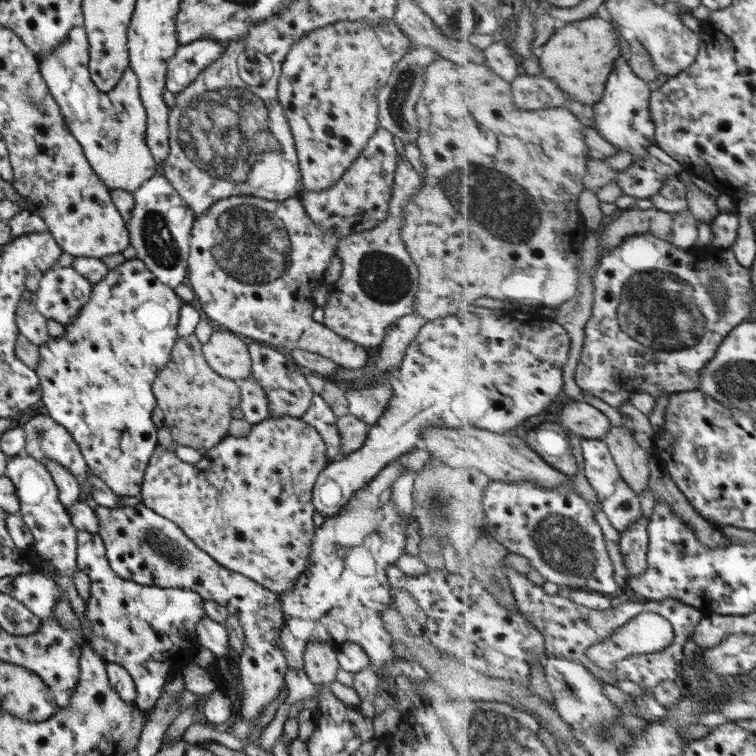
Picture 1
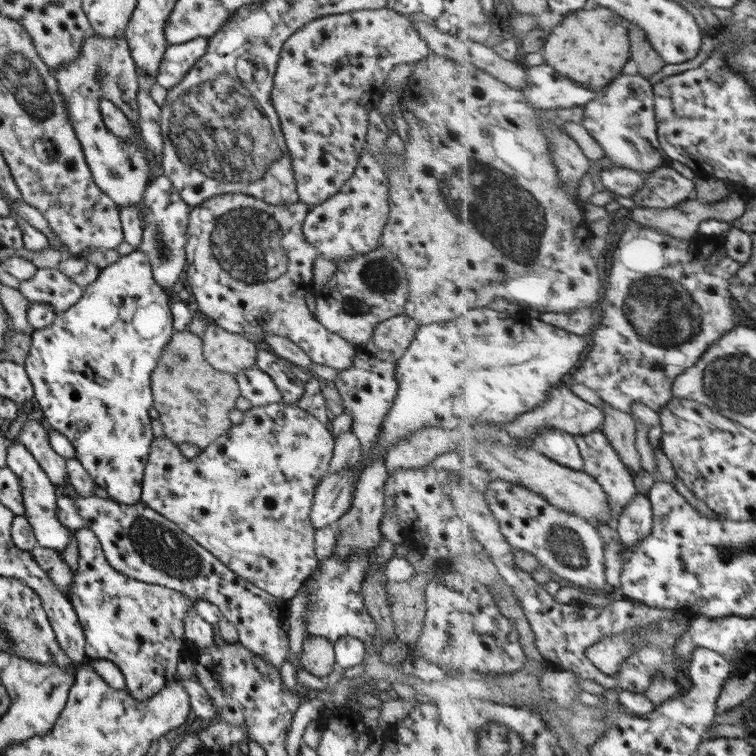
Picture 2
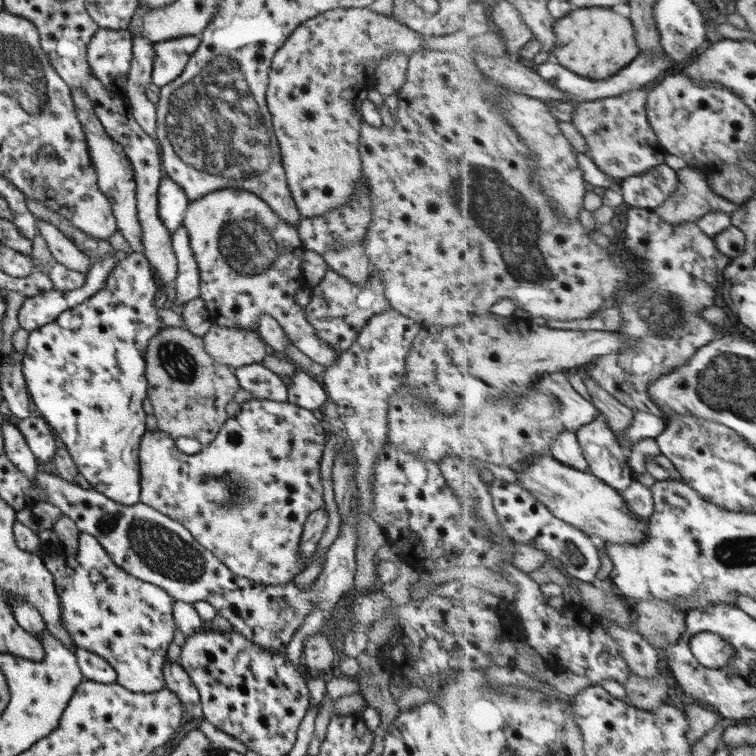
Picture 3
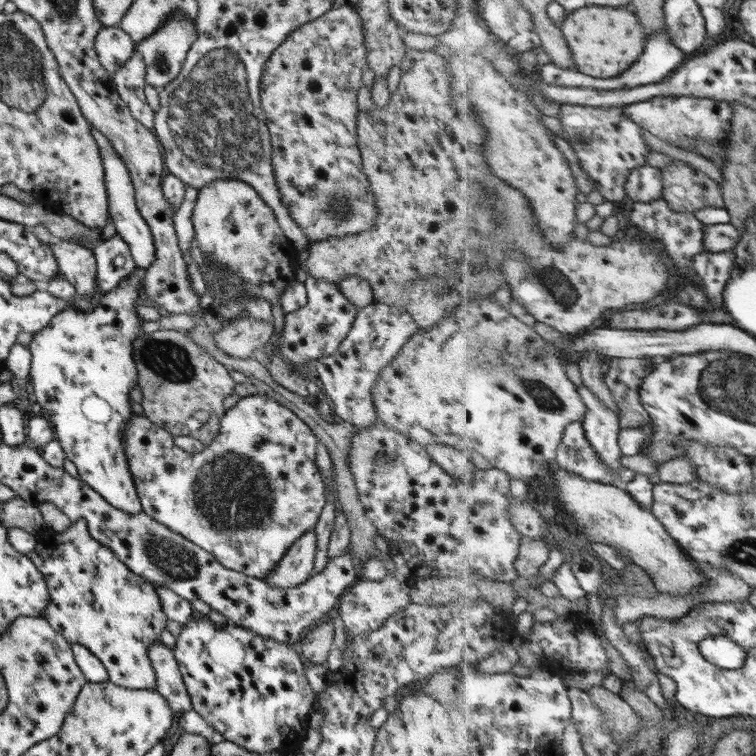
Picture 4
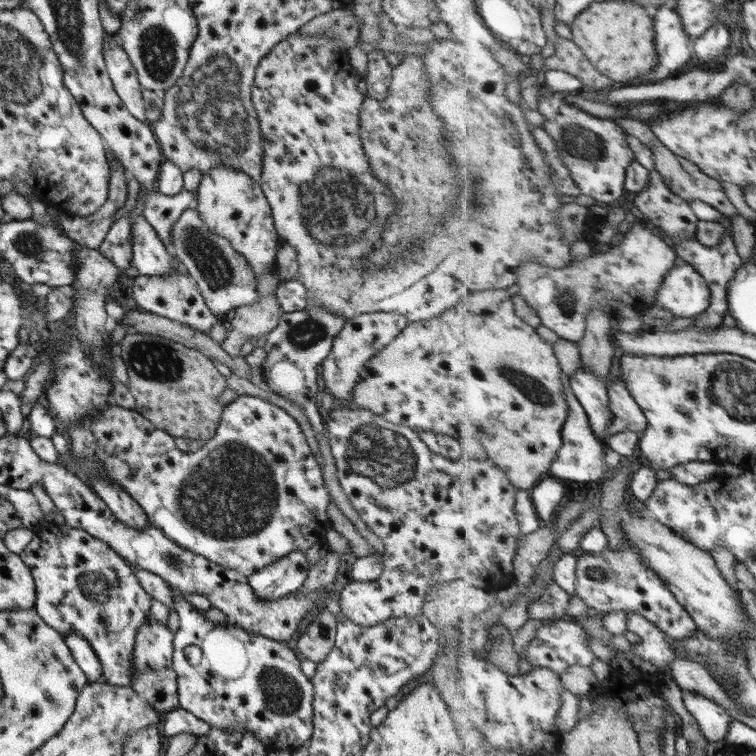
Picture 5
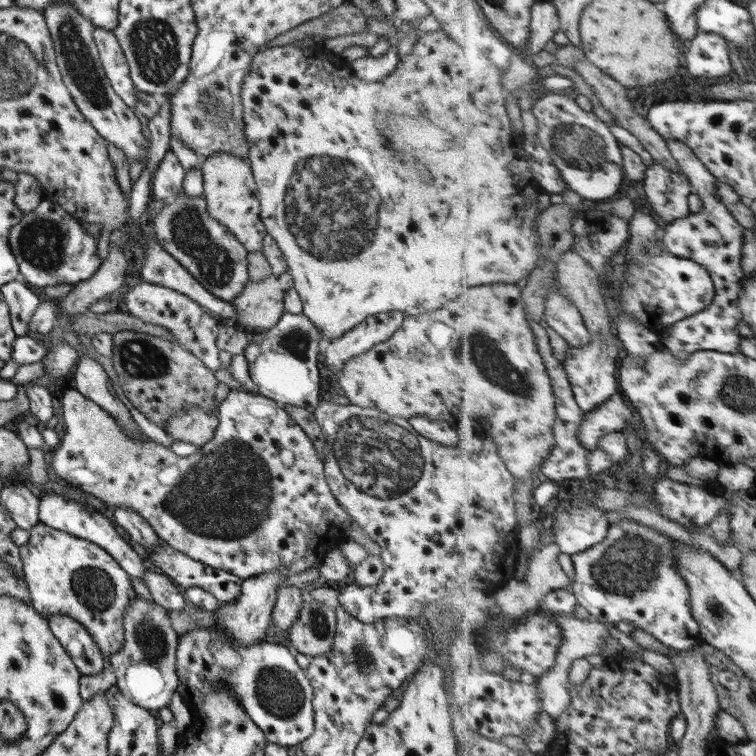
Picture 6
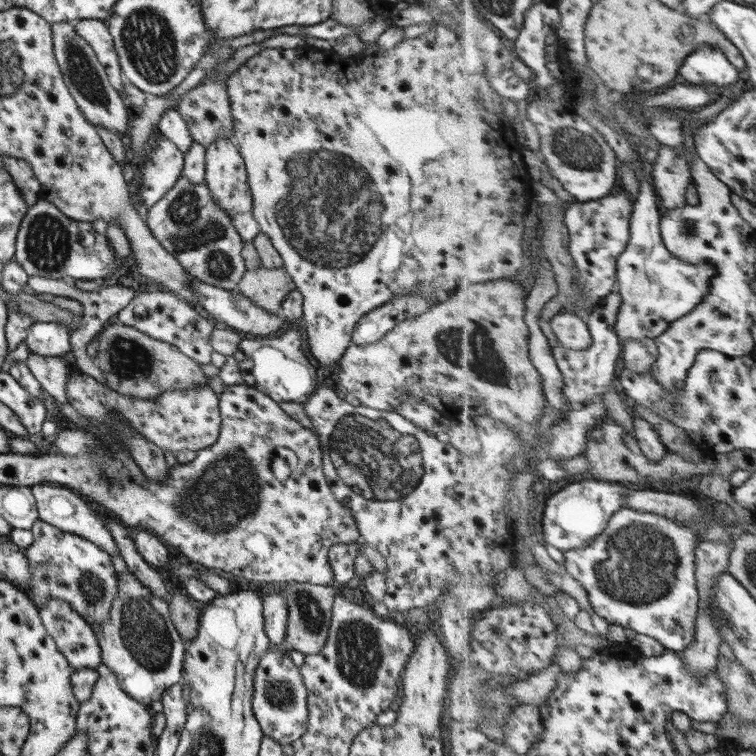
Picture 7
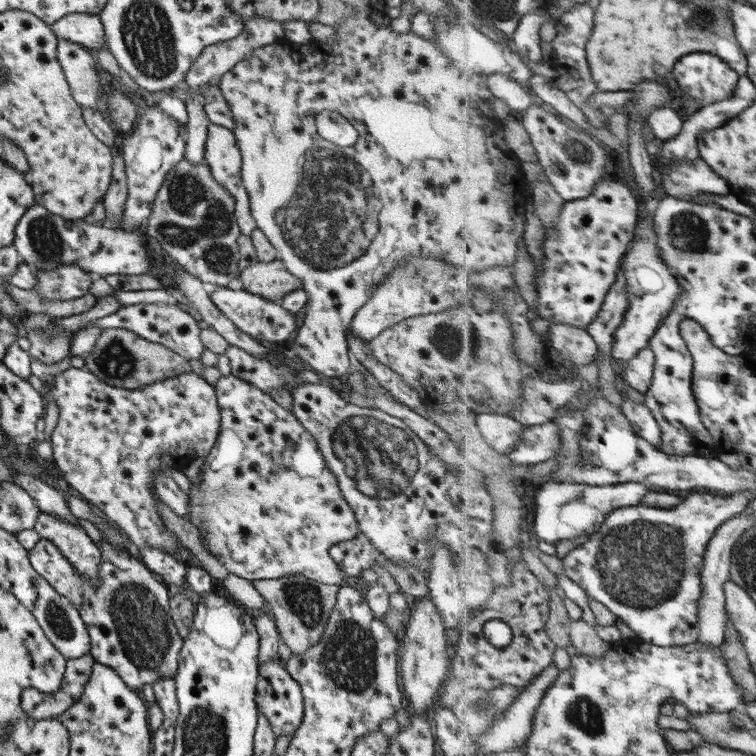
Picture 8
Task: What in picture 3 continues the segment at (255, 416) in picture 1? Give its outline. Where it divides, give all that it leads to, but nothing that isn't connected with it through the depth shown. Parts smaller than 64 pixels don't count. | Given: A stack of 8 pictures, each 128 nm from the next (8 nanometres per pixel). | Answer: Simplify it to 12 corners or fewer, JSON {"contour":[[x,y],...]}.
{"contour":[[262,363],[234,369],[253,399],[283,402],[281,379]]}

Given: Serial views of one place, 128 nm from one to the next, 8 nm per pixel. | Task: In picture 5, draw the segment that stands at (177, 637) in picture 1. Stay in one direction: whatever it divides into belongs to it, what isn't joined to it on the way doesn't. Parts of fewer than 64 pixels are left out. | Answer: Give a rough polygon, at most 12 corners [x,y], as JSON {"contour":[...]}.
{"contour":[[49,520],[18,554],[33,608],[128,686],[150,598],[114,550]]}

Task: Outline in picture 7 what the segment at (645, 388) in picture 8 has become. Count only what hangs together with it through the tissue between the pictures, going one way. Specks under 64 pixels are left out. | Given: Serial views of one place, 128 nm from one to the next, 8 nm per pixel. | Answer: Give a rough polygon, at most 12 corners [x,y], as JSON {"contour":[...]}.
{"contour":[[653,338],[626,340],[623,360],[633,372],[650,372],[659,351]]}

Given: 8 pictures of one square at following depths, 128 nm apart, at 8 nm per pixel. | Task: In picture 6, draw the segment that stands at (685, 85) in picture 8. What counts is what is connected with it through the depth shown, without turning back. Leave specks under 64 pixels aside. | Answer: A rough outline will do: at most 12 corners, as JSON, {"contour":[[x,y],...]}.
{"contour":[[699,32],[685,66],[695,78],[735,72],[731,45],[720,34]]}

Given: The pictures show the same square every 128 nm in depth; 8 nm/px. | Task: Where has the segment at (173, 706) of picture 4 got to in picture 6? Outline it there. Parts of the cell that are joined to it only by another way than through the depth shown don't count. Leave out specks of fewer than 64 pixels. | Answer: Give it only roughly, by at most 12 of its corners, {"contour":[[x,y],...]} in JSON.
{"contour":[[135,595],[107,660],[119,692],[152,713],[178,683],[168,611]]}

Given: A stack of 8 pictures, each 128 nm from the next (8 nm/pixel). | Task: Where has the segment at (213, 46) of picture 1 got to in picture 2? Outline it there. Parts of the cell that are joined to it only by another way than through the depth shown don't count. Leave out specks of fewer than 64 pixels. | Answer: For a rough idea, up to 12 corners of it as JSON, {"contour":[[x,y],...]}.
{"contour":[[206,38],[165,48],[155,82],[171,88],[205,52]]}

